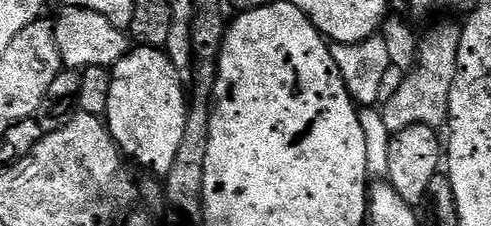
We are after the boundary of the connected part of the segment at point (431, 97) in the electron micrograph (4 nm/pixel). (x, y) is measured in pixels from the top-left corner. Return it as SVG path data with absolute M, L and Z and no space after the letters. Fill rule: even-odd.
M438 25L421 34L418 43L418 64L405 74L406 77L394 89L390 98L385 98L380 112L384 126L393 135L404 131L404 127L427 125L441 130L450 116L450 92L458 74L458 52L462 38L462 25Z

